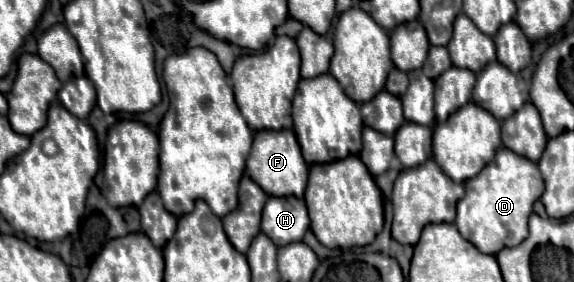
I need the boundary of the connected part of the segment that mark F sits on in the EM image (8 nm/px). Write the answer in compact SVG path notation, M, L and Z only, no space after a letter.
M290 129L256 131L254 143L252 143L252 149L246 161L246 171L268 195L304 197L304 185L308 181L308 165L300 153L300 145L296 141L294 131Z

